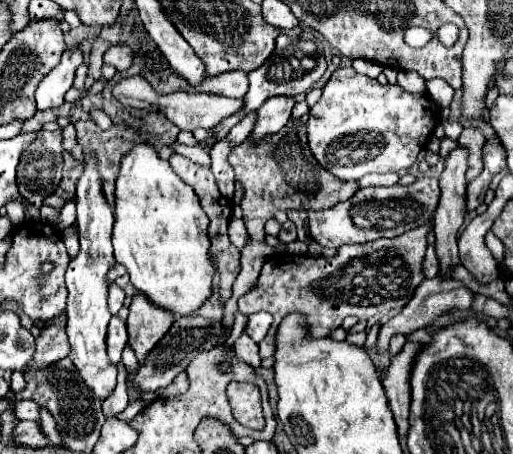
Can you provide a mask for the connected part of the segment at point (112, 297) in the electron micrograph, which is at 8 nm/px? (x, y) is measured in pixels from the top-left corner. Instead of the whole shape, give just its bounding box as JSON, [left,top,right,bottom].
[108,284,124,314]

